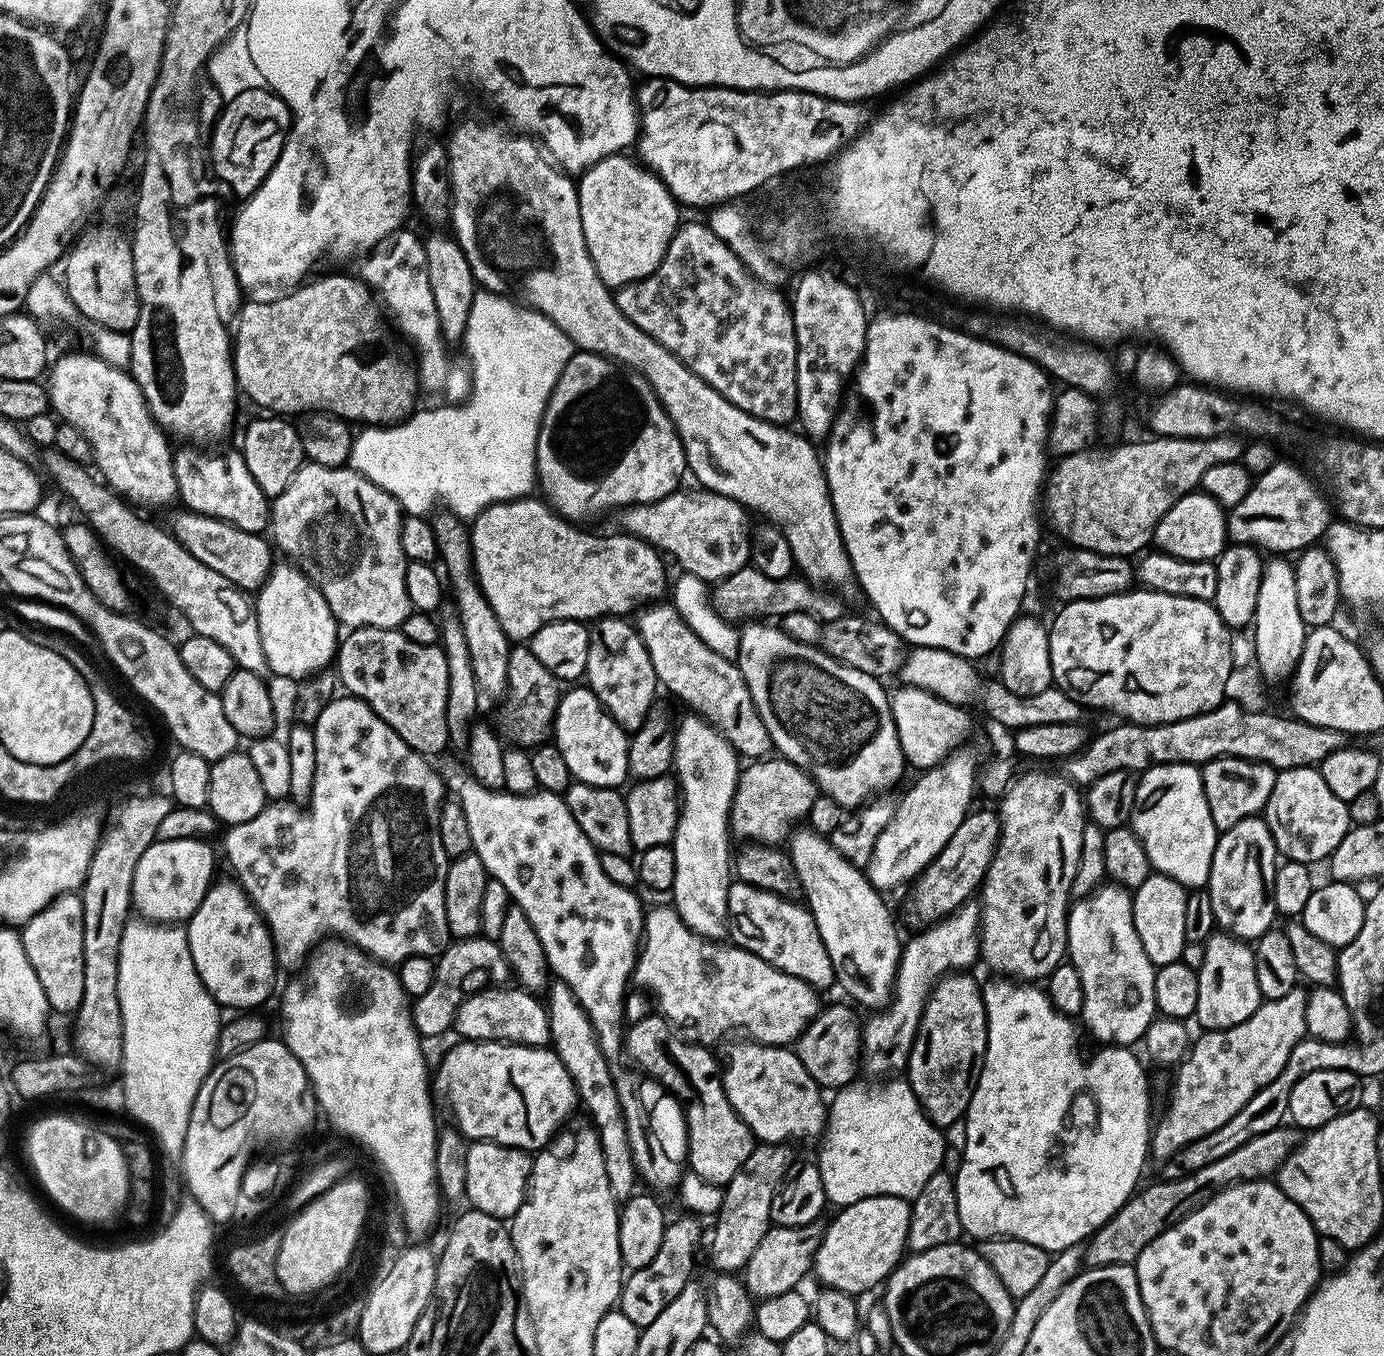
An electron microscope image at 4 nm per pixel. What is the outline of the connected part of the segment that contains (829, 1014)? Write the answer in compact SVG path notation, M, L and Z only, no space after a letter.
M832 1004L821 1007L818 1015L806 1026L806 1030L796 1040L794 1051L802 1066L815 1078L821 1089L839 1090L857 1079L856 1068L861 1067L860 1034L861 1021L847 1008L849 1005Z

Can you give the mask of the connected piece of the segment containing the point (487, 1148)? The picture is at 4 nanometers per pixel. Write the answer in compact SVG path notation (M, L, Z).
M489 1140L469 1143L466 1154L466 1200L475 1211L507 1221L516 1215L528 1190L533 1157L523 1148L511 1148Z

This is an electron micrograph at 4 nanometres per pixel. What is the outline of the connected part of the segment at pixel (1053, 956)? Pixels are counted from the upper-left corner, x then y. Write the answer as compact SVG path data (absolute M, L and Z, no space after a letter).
M1056 772L1020 774L1009 784L998 807L1000 841L978 892L980 956L996 971L993 973L1020 982L1043 981L1065 959L1068 951L1068 910L1078 858L1082 854L1086 800L1077 785Z

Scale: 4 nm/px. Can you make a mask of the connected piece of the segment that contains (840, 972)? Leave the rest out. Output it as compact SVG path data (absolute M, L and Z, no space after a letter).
M807 826L797 827L786 841L786 851L792 860L792 869L798 874L803 903L806 905L808 911L811 912L814 922L818 926L818 934L822 934L822 942L826 946L826 954L830 954L830 962L836 971L835 983L837 985L841 984L844 987L844 992L849 996L849 998L847 997L849 1001L857 1000L862 1007L868 1008L867 1010L879 1010L885 1007L888 1001L892 999L892 987L896 984L896 971L900 965L900 954L902 951L902 936L900 940L900 932L896 929L896 920L892 917L892 912L888 909L887 902L884 901L887 899L882 895L880 889L875 888L868 881L865 869L856 868L849 860L842 858L842 854L838 854L838 850L833 846L831 839L827 836L819 836L813 828Z

